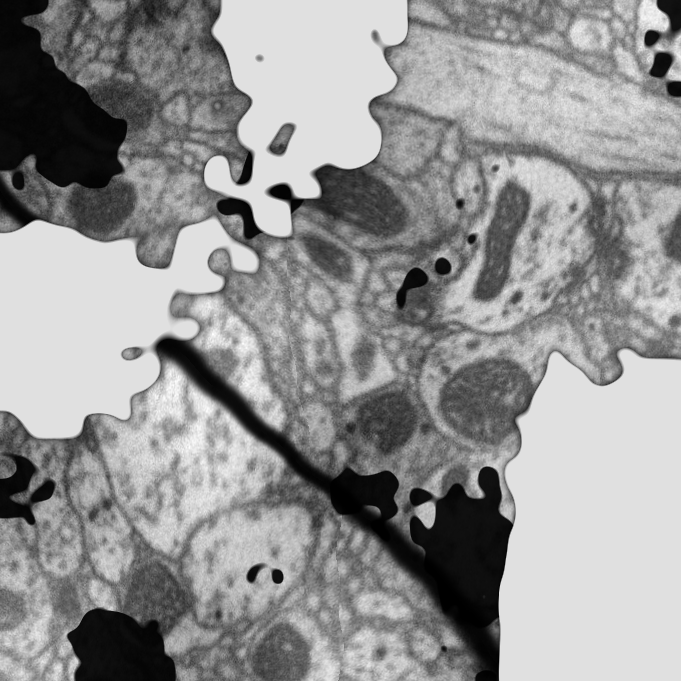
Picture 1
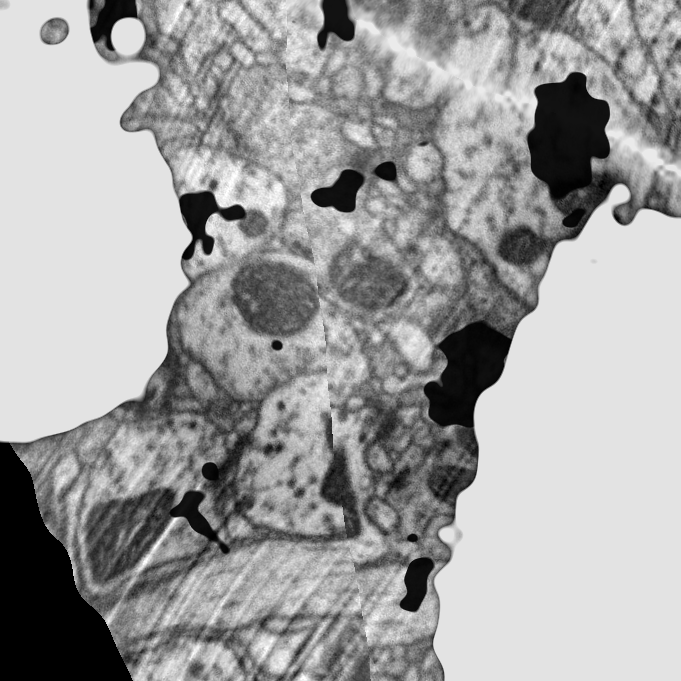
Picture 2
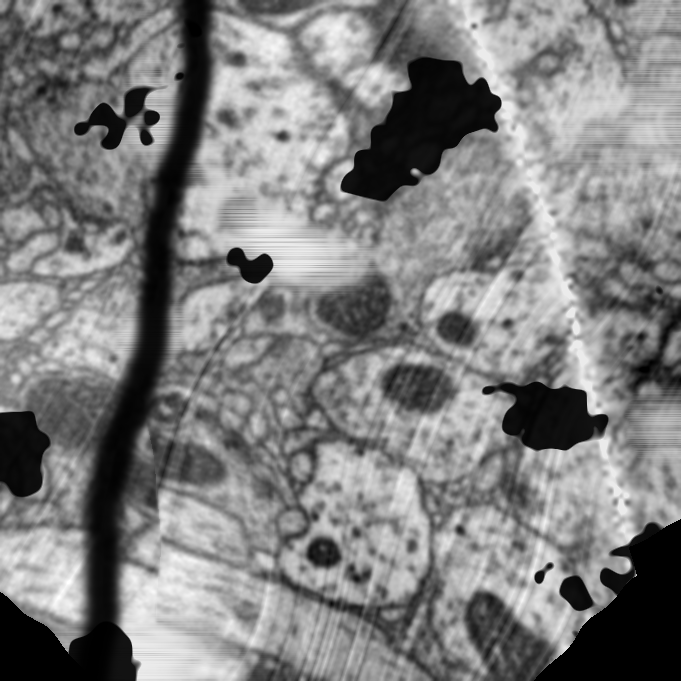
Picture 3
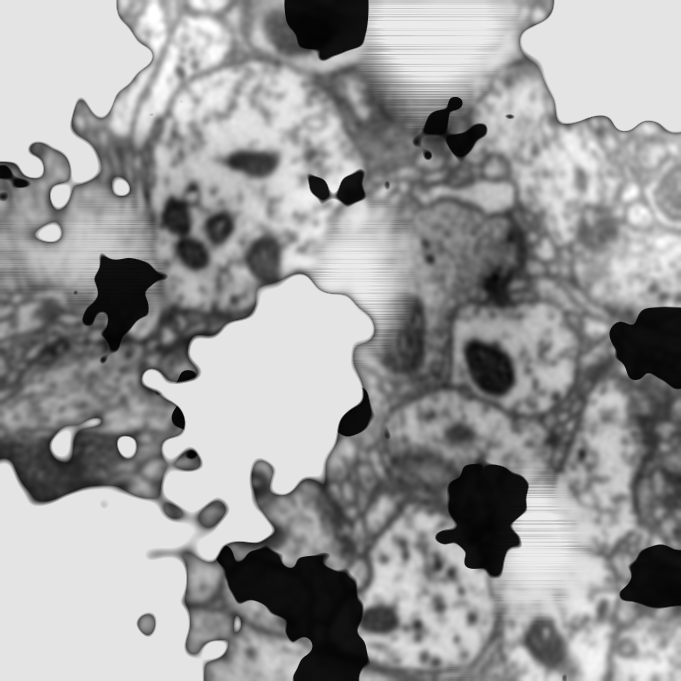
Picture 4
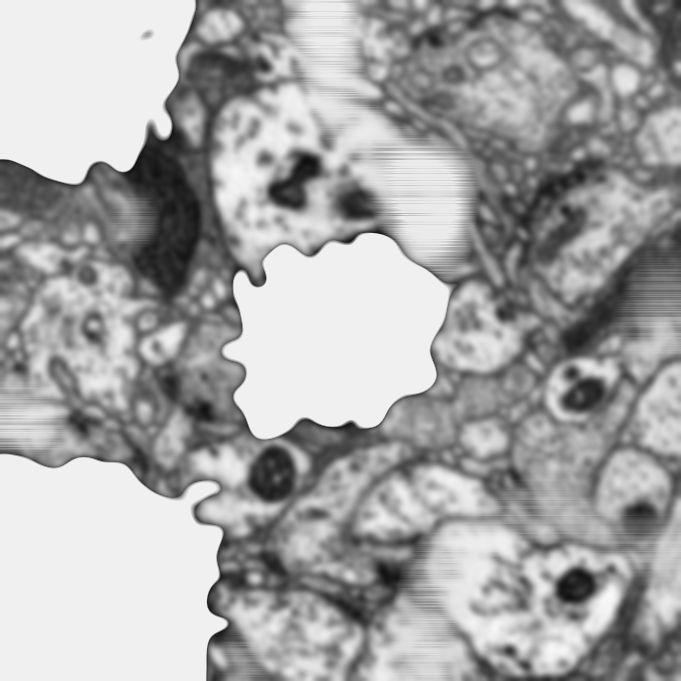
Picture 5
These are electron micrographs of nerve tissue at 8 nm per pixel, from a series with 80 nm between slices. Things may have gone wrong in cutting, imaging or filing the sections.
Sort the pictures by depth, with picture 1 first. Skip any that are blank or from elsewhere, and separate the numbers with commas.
1, 2, 3, 4, 5

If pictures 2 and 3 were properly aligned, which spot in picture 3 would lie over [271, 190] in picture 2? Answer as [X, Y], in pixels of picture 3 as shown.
[444, 291]

